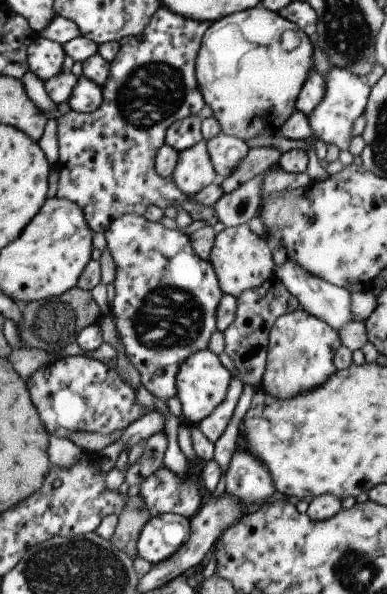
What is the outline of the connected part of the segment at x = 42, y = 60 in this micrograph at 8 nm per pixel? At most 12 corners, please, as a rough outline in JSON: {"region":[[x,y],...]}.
{"region":[[39,36],[27,46],[28,71],[41,81],[60,73],[61,45]]}

